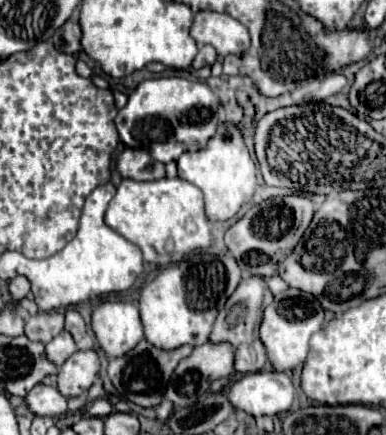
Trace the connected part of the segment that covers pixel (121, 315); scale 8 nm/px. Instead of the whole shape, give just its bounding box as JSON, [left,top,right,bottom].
[91,303,143,357]

